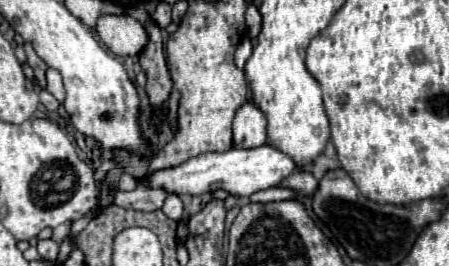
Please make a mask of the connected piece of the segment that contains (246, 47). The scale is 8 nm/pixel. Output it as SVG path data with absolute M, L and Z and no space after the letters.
M244 39L238 45L238 49L236 49L236 67L238 69L244 69L246 61L250 59L250 55L252 55L252 43L250 43L250 39Z

